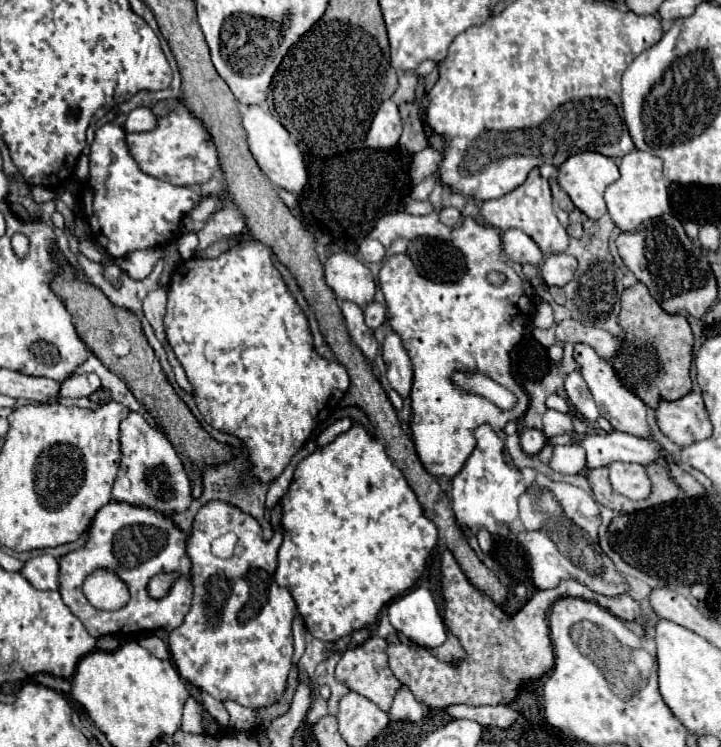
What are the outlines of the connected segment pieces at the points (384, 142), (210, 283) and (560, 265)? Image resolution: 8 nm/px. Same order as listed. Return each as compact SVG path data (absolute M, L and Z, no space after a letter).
M385 100L377 110L371 130L367 132L365 146L375 150L389 150L399 142L401 136L401 116L393 100Z
M255 240L239 242L239 244L231 246L227 252L223 252L219 258L213 258L213 260L209 260L209 258L189 258L187 262L183 262L177 268L177 272L173 274L171 284L169 284L169 302L167 302L167 314L163 318L163 324L165 324L167 342L173 348L179 364L183 366L183 370L187 372L189 382L195 388L195 402L197 402L197 408L201 410L203 418L213 428L217 428L221 432L227 432L227 434L233 434L233 436L237 436L237 438L241 438L245 442L245 446L249 448L249 454L251 454L251 472L249 472L249 476L259 478L261 482L273 482L285 470L285 466L301 450L301 446L311 436L311 432L315 430L320 420L324 422L330 417L332 409L338 406L345 392L347 392L347 388L349 388L347 370L339 362L335 362L335 360L327 362L315 352L313 338L311 338L311 332L309 332L309 326L307 326L307 318L301 312L301 308L297 306L297 302L295 302L293 294L289 292L289 288L285 286L281 274L273 266L271 250L261 242L255 242Z
M553 254L545 260L541 268L541 276L547 286L565 286L577 268L577 260L567 254Z

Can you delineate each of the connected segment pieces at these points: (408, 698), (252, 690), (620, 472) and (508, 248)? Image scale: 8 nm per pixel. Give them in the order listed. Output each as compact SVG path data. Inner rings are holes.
M401 686L397 690L395 700L393 700L393 706L391 706L393 720L411 720L411 722L417 722L417 720L423 718L423 714L425 714L425 710L415 700L413 692L407 686Z
M215 500L205 504L195 516L193 534L187 540L187 552L195 554L195 550L203 550L203 558L191 558L193 586L195 586L193 604L183 624L169 634L169 650L173 654L179 674L195 688L201 688L219 700L235 700L247 708L261 708L275 704L285 692L287 674L293 666L291 624L297 614L297 606L291 592L275 582L279 536L265 542L261 526L253 516L241 512L239 508L227 502ZM227 532L235 532L239 536L235 556L229 560L215 558L211 554L211 542Z
M613 462L609 466L609 474L611 474L613 490L631 500L643 500L651 492L649 476L641 464Z
M509 230L501 236L501 240L509 260L517 264L533 264L533 266L539 266L543 262L541 248L525 232Z

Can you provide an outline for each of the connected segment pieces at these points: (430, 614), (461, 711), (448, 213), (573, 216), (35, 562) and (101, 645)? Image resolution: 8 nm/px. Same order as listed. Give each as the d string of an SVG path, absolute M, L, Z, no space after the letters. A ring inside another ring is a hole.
M413 588L389 604L389 622L413 644L427 650L447 640L445 624L427 588Z
M449 706L445 708L447 714L453 718L469 718L479 722L481 726L497 726L497 728L509 728L517 720L517 712L509 706Z
M443 208L439 212L439 220L447 226L455 226L459 220L461 220L461 212L457 208Z
M573 210L569 214L569 228L567 228L571 238L581 238L583 236L583 228L581 228L581 212Z
M51 554L33 556L25 562L21 574L37 590L59 590L59 560Z
M101 636L101 638L97 640L97 648L99 648L99 650L113 652L113 650L117 650L119 646L121 646L121 642L119 642L117 636Z

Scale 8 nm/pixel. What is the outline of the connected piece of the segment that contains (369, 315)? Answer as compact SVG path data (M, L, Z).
M369 302L365 306L365 324L375 330L383 322L385 322L385 306L379 302Z

